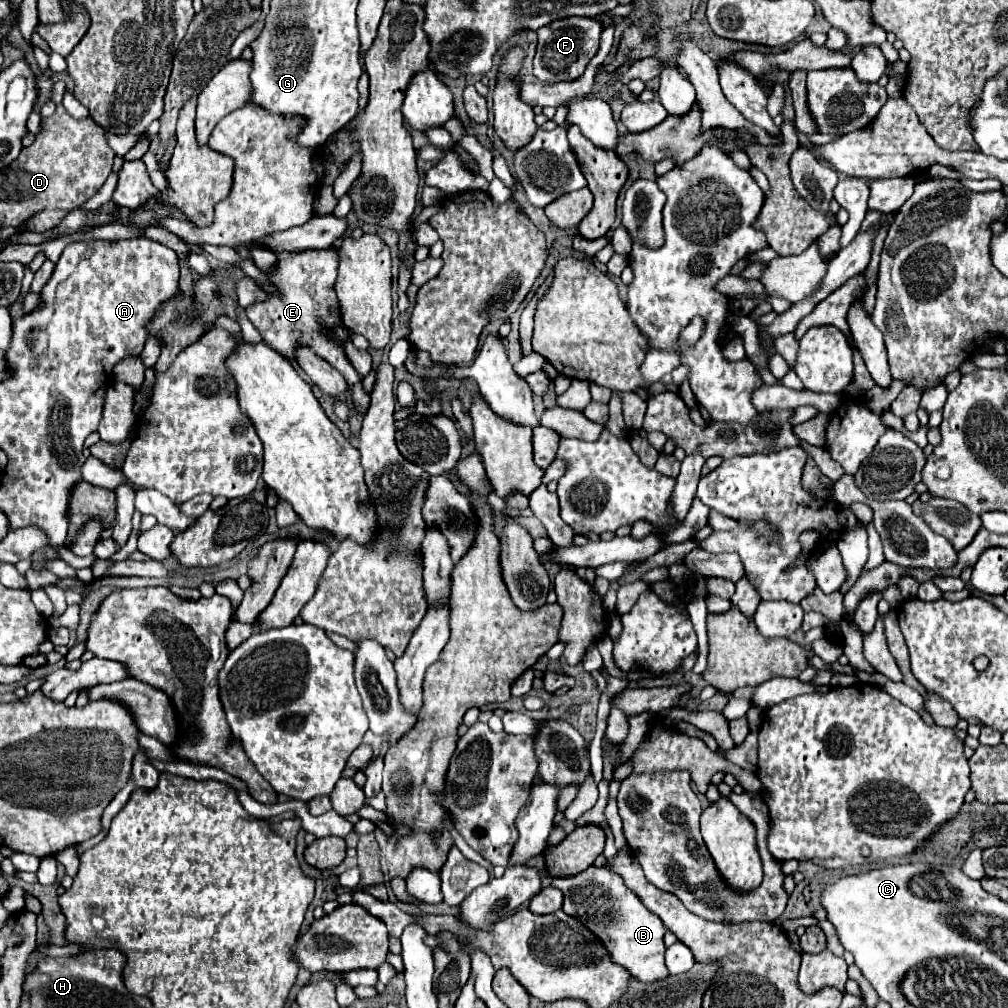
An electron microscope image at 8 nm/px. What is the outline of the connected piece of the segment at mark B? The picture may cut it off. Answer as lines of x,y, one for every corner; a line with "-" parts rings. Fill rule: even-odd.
588,867
574,877
552,879
552,885
564,893
562,911
586,923
588,931
598,935
600,943
610,951
610,959
620,967
626,967
630,975
642,983
654,983
668,977
664,965
664,933
666,927
644,903
622,883
622,879
606,867

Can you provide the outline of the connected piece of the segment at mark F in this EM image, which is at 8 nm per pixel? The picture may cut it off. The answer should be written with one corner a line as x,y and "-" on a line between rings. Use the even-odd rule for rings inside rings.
570,17
550,23
538,31
538,49
534,57
534,75
542,83
574,81
582,77
588,61
598,51
598,41
602,33
602,23
590,17

